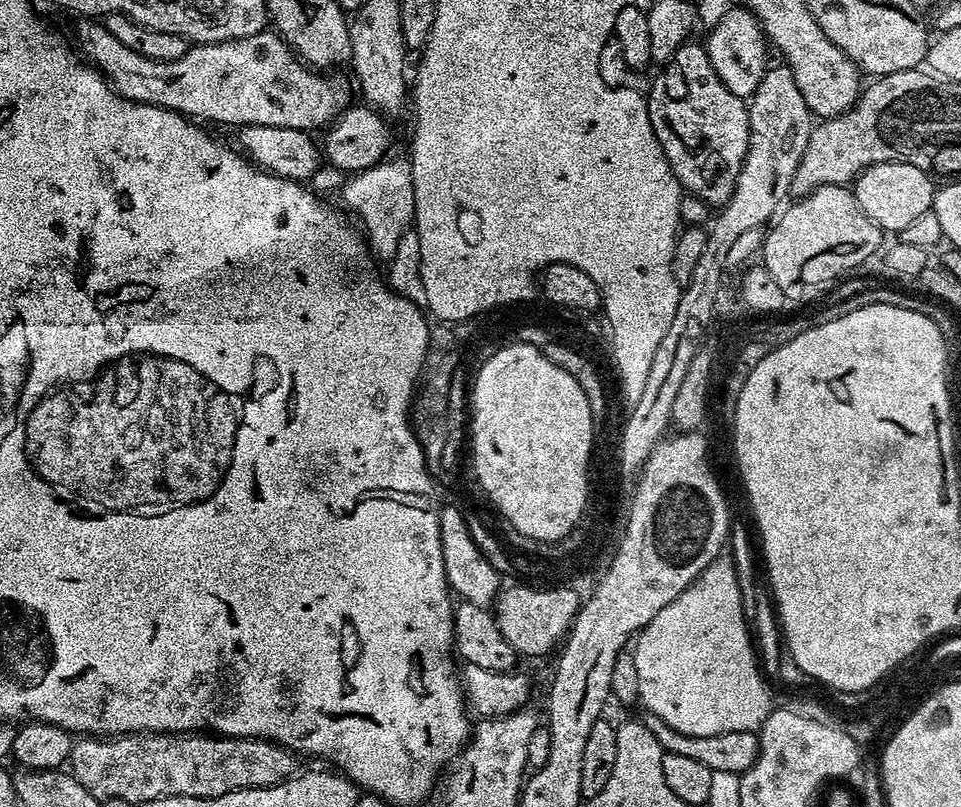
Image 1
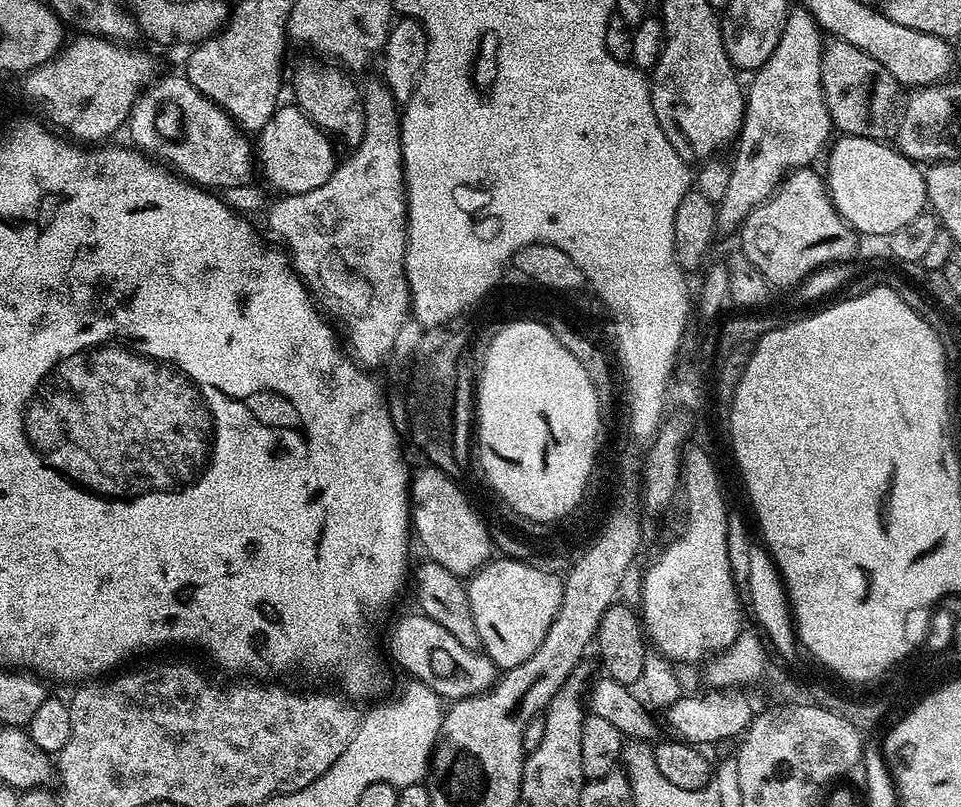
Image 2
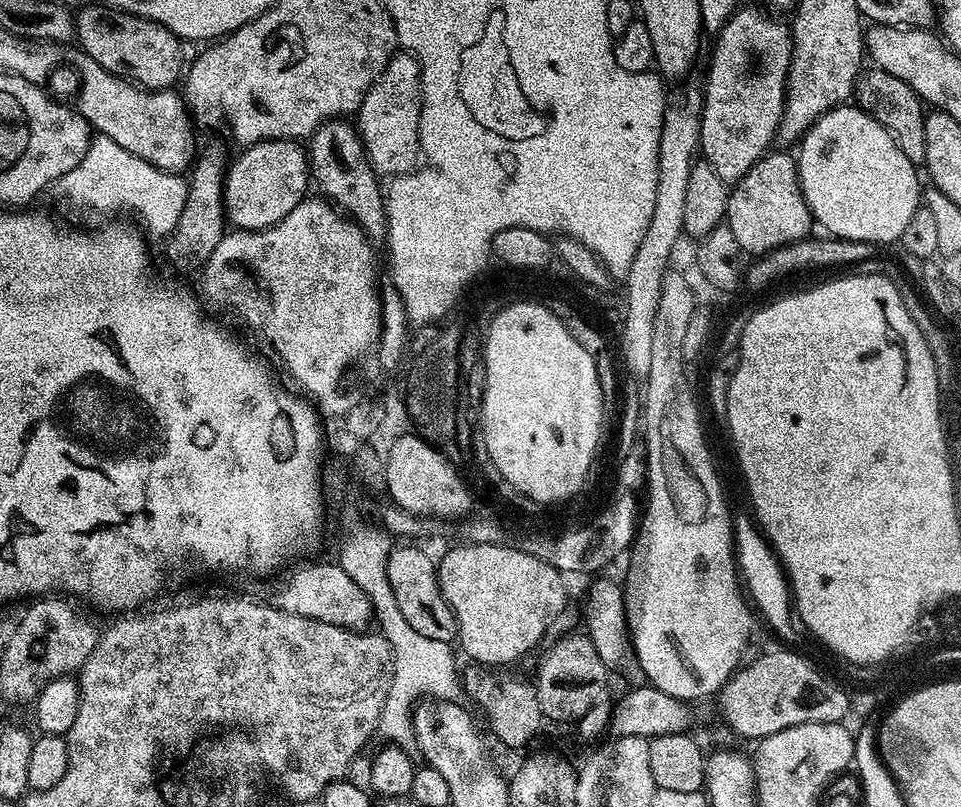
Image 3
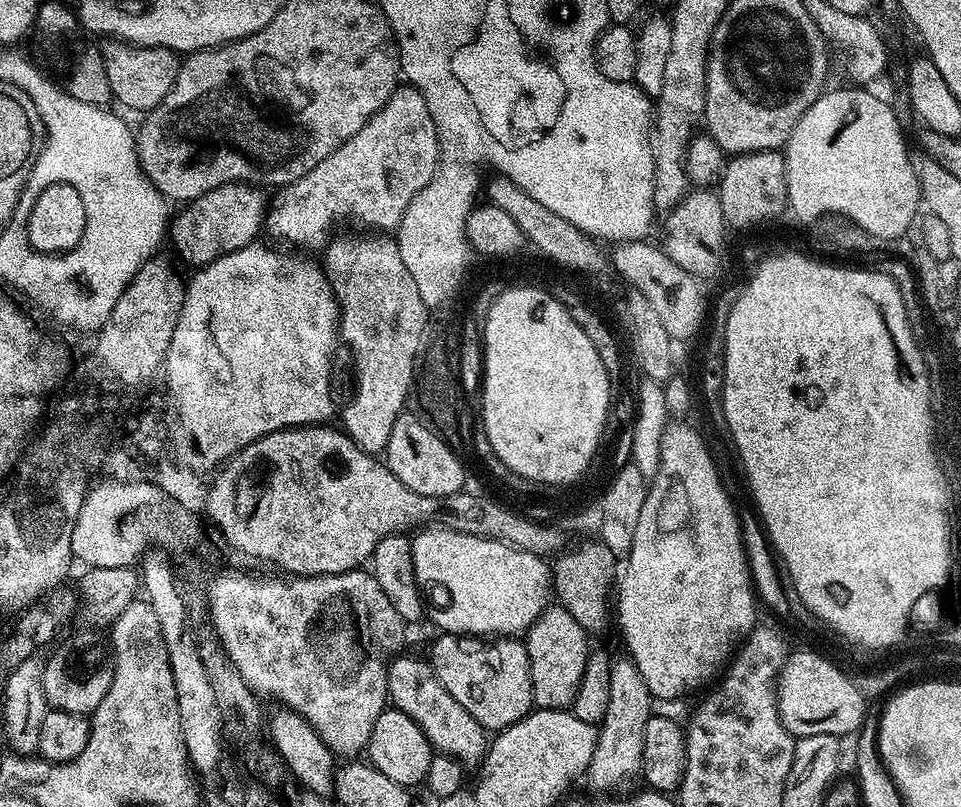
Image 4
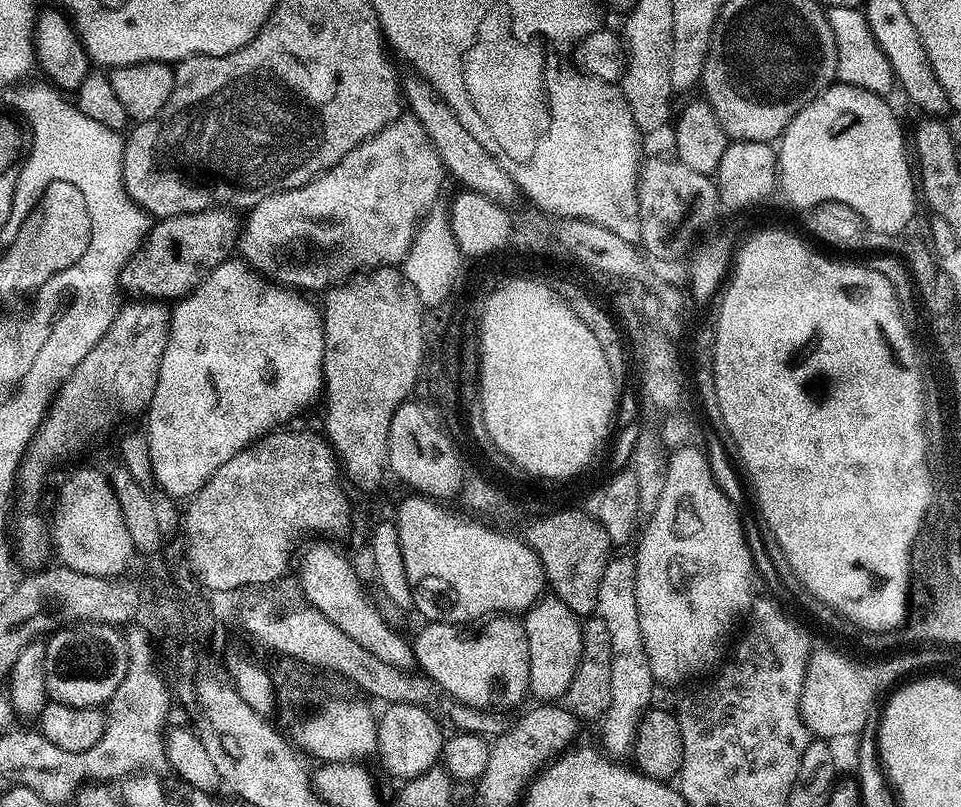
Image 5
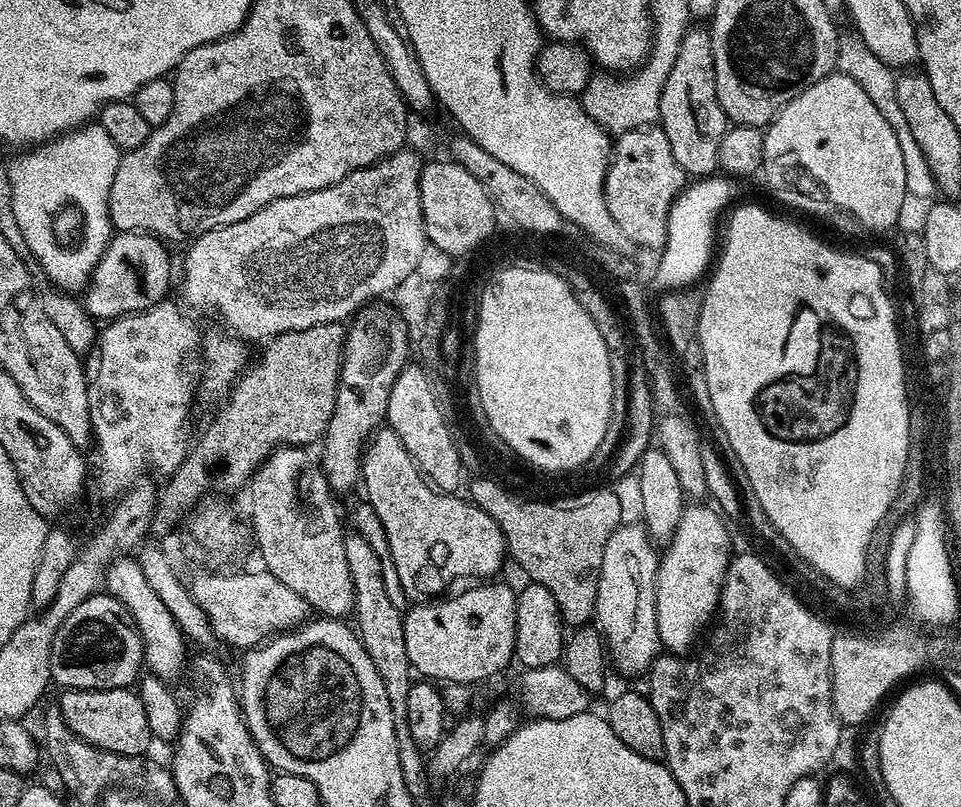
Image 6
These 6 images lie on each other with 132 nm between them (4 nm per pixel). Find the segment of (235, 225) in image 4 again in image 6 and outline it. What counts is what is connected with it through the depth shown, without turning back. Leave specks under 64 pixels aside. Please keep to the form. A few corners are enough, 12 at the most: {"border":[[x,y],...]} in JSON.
{"border":[[116,232],[82,292],[100,322],[161,303],[165,241]]}

